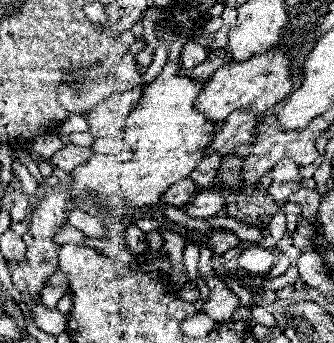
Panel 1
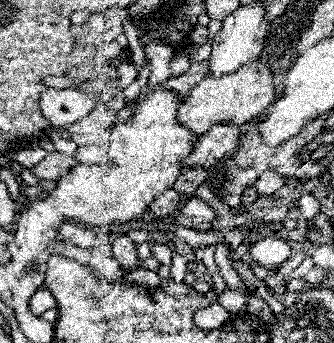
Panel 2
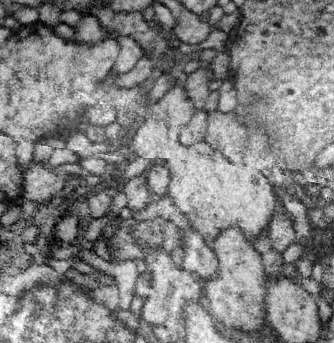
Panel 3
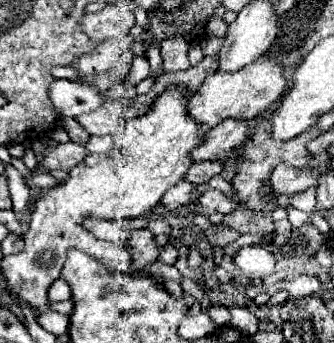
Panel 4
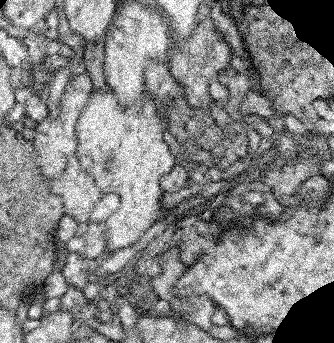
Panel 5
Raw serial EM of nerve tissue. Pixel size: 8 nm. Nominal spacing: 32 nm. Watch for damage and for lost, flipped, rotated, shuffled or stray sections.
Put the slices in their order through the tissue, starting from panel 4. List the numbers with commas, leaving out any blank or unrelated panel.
4, 2, 1, 3, 5

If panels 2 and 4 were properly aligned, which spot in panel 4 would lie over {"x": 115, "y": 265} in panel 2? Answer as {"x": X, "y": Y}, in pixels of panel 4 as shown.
{"x": 130, "y": 256}

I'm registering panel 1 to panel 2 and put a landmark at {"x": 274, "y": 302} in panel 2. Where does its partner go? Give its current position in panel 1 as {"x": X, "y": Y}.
{"x": 259, "y": 311}

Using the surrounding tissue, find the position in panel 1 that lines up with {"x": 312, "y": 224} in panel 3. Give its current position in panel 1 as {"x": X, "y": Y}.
{"x": 172, "y": 30}

